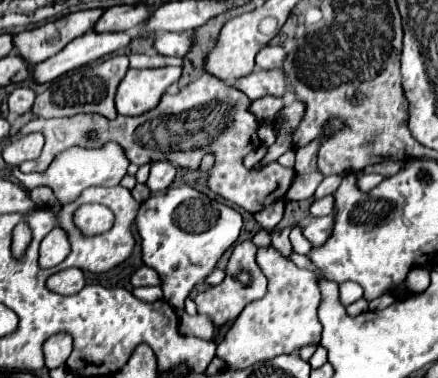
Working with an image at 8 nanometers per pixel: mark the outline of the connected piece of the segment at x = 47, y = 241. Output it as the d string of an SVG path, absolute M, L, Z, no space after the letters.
M53 229L43 241L41 241L41 253L39 253L39 265L41 267L55 267L59 265L67 255L71 247L67 241L67 235L63 229Z

